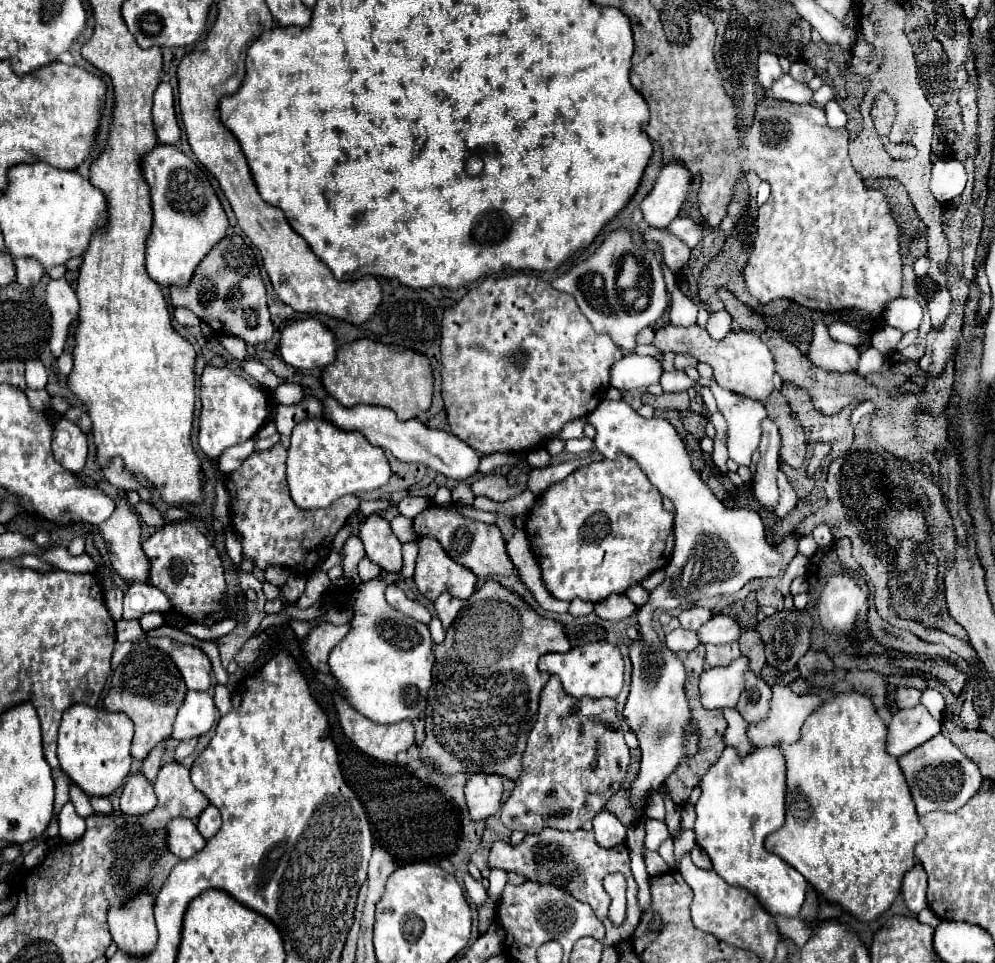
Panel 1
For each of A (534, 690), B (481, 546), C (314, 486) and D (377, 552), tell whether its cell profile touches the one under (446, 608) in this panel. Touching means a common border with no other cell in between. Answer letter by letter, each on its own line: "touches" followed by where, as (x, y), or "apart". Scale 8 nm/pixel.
A: touches (456, 616)
B: apart
C: apart
D: apart

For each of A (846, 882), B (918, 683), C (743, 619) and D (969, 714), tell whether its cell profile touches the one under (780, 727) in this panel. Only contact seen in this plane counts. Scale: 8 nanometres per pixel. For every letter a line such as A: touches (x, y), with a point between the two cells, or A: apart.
A: touches (802, 727)
B: apart
C: apart
D: apart

